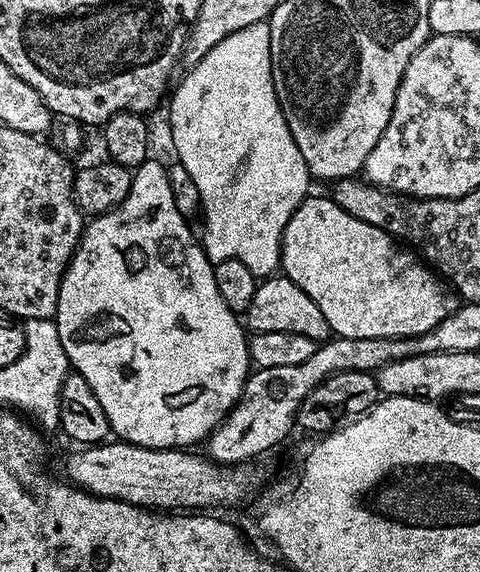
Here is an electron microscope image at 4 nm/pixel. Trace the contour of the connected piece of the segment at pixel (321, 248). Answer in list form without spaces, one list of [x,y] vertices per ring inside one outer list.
[[[308,196],[307,200],[301,202],[293,211],[293,215],[289,219],[289,223],[283,232],[283,242],[281,243],[281,251],[279,252],[279,264],[281,266],[282,276],[288,277],[293,283],[297,283],[297,287],[301,287],[301,291],[305,291],[305,295],[309,295],[309,299],[313,299],[313,303],[317,303],[317,307],[321,311],[321,315],[325,315],[325,323],[329,323],[332,334],[345,339],[397,339],[398,337],[420,337],[429,331],[433,331],[433,327],[437,327],[437,323],[441,323],[445,318],[455,314],[455,310],[459,308],[461,301],[458,296],[449,288],[446,280],[440,279],[414,252],[408,251],[396,238],[391,234],[381,231],[377,227],[373,227],[369,223],[365,223],[361,219],[357,219],[353,215],[349,215],[349,211],[345,211],[330,196],[315,197]]]

